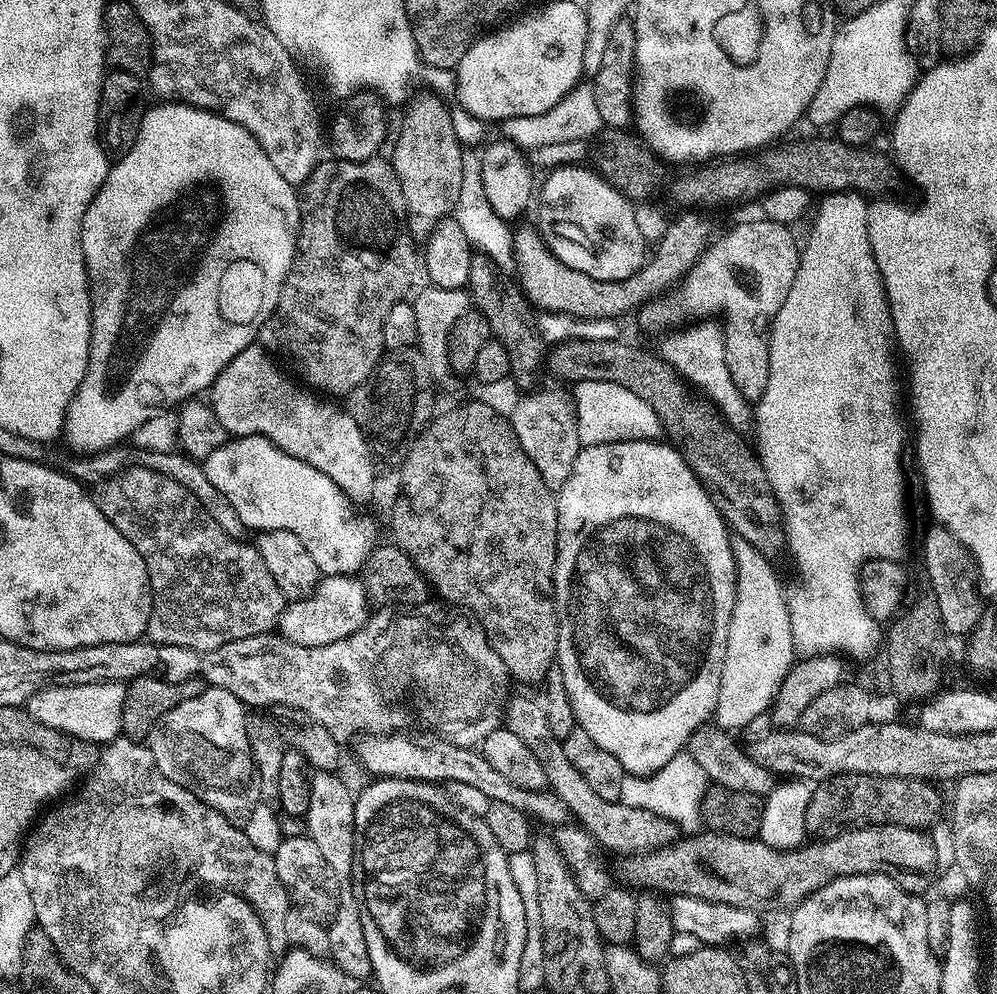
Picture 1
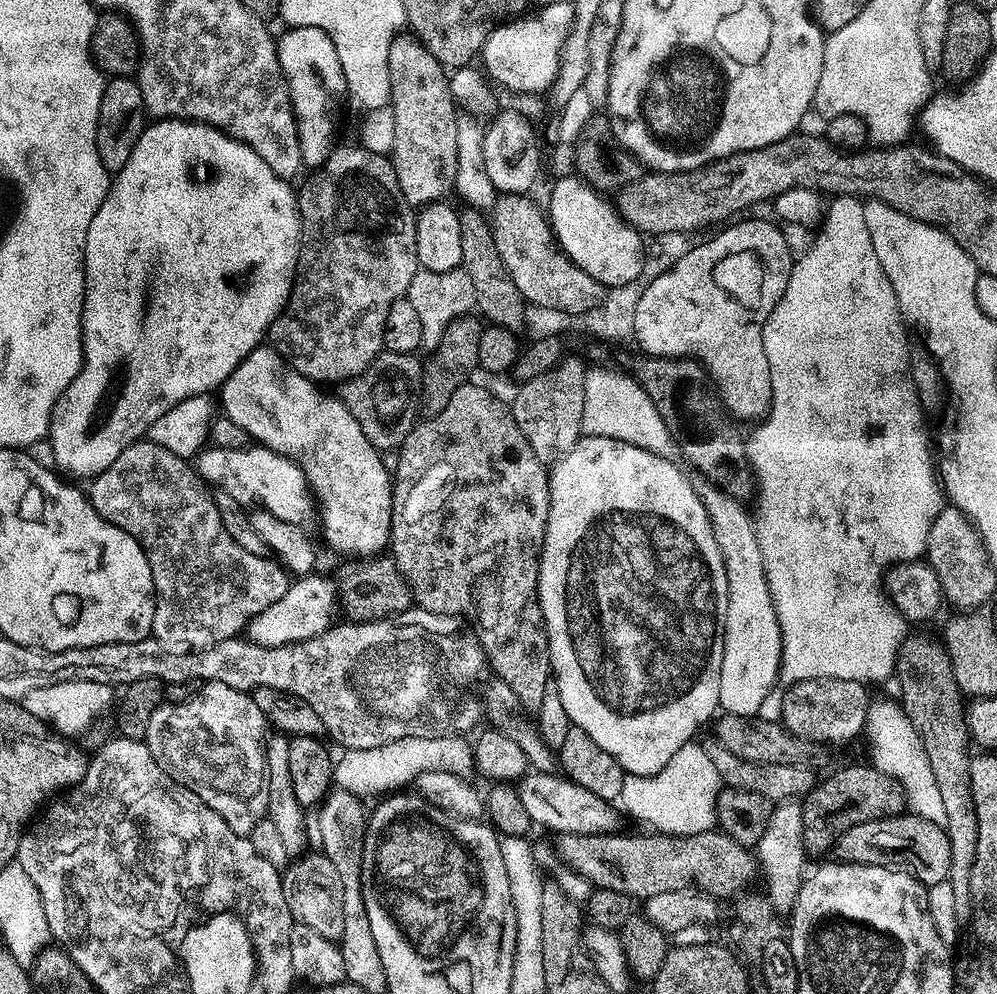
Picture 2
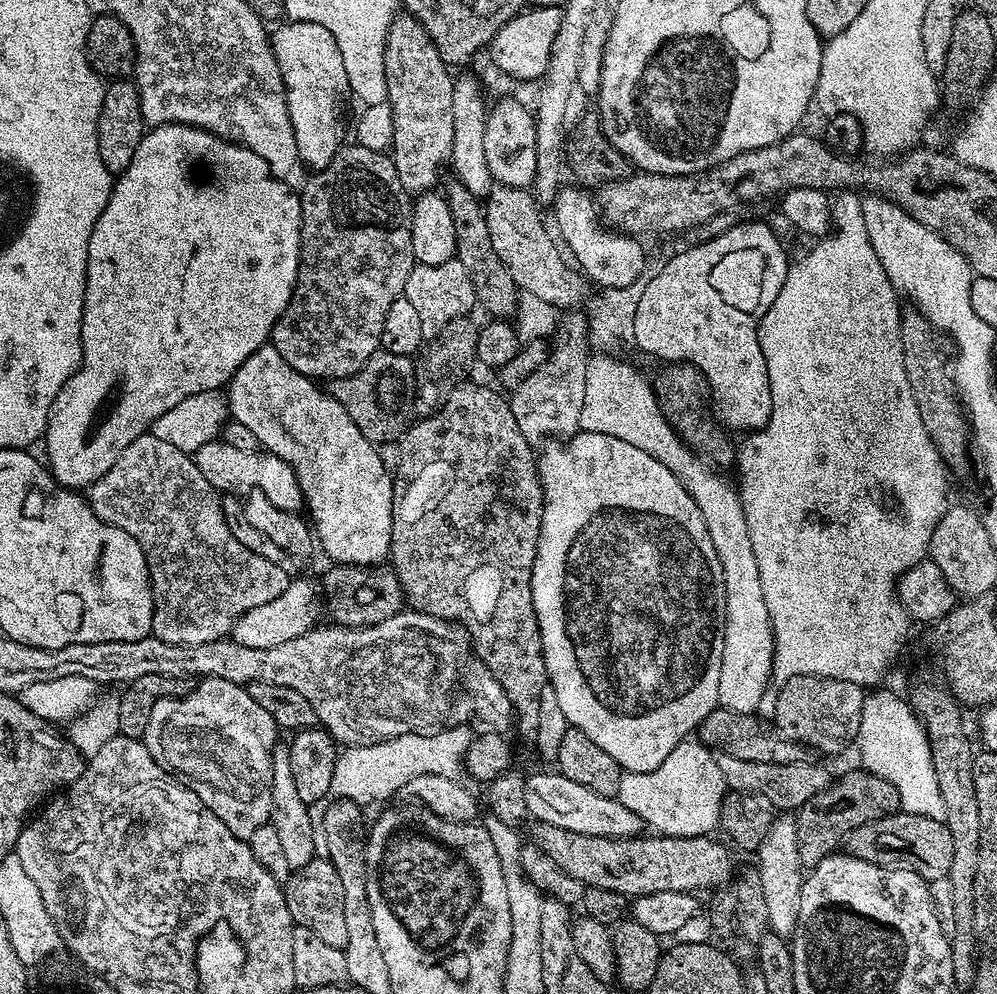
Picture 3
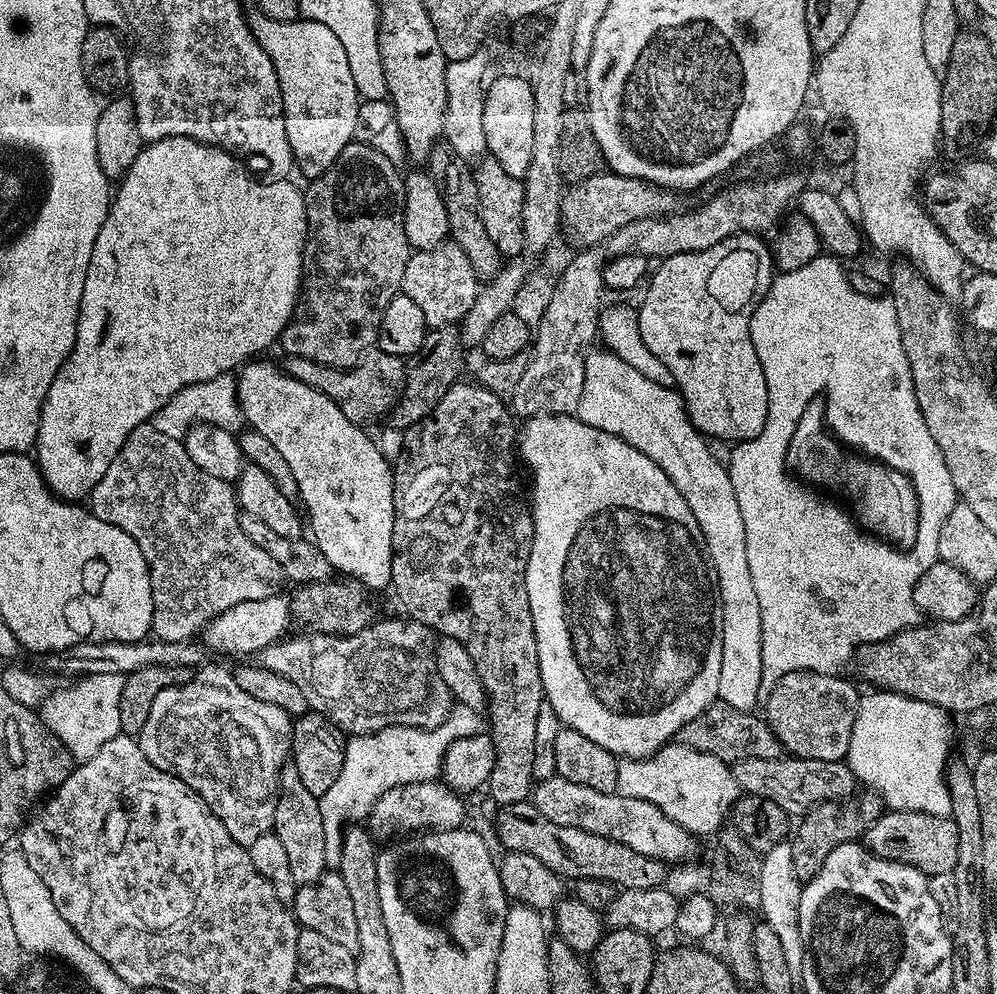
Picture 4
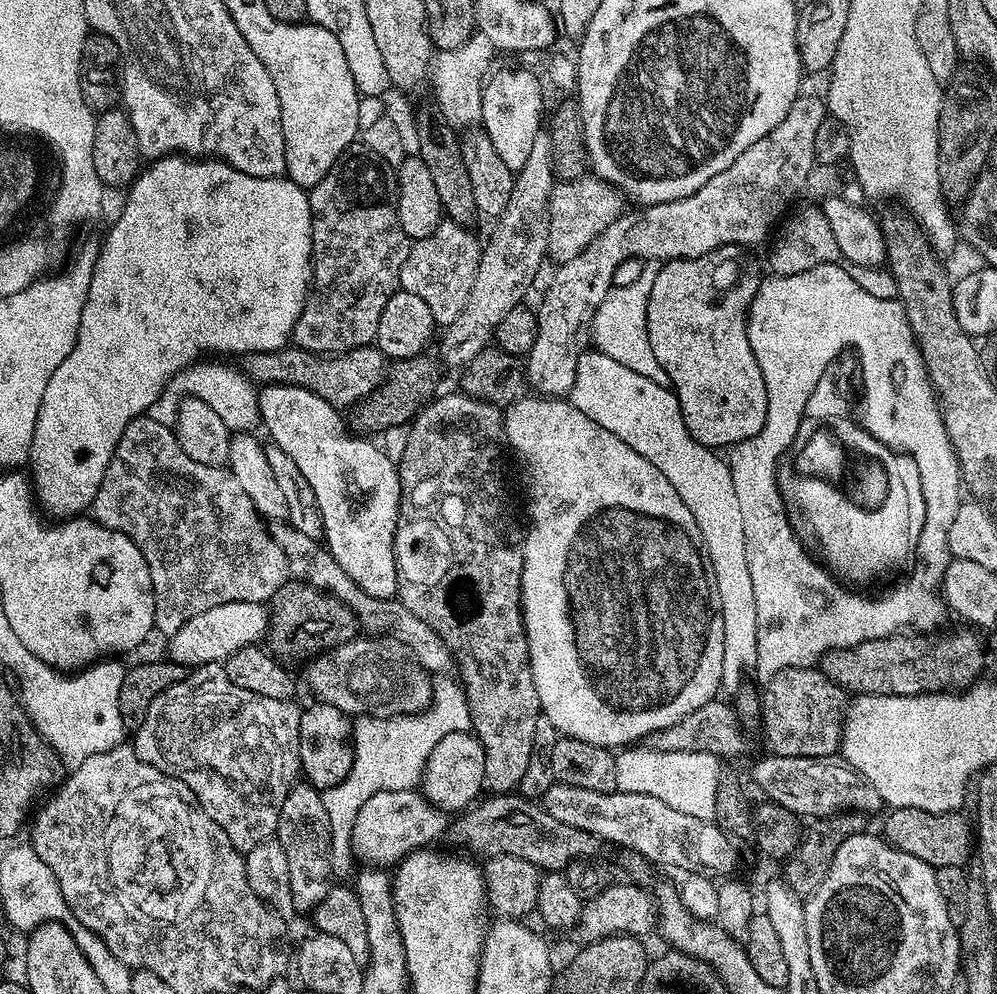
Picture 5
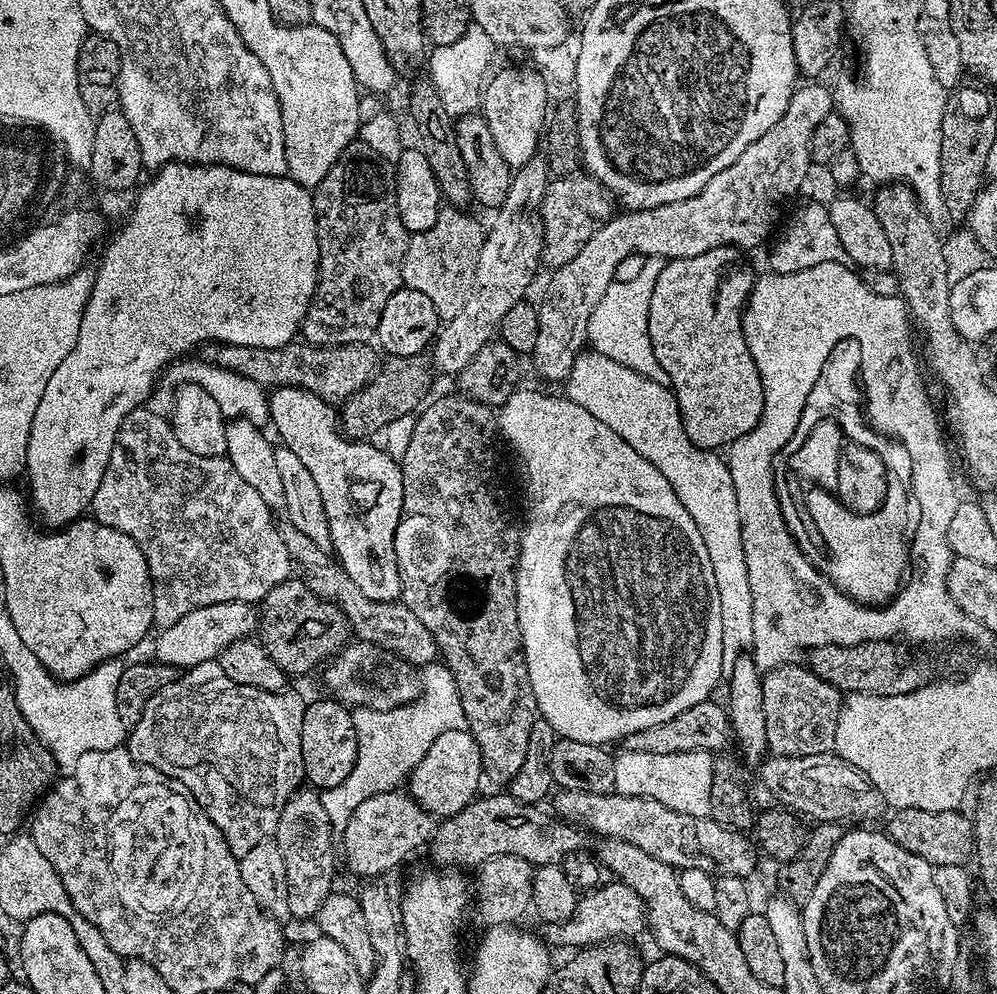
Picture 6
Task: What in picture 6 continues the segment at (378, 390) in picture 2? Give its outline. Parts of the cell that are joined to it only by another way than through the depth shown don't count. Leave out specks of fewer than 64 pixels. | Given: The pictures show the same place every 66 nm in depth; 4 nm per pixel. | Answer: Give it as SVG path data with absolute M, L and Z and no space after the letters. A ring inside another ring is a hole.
M213 342L203 345L202 356L209 364L237 372L242 378L250 378L250 382L258 382L266 390L301 388L322 398L327 404L340 406L355 392L365 388L376 375L378 359L375 351L377 349L371 343L316 348L312 344L293 342L280 348L263 348Z

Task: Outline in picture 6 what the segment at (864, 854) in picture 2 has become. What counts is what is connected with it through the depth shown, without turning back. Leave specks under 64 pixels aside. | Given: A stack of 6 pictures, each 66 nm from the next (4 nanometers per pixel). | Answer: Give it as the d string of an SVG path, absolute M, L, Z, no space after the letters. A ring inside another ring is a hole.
M897 808L887 817L886 834L891 840L898 842L902 850L918 854L918 858L922 858L933 868L967 865L973 859L976 839L972 829L973 817L963 816L962 813L963 811L954 808L937 812L917 808Z

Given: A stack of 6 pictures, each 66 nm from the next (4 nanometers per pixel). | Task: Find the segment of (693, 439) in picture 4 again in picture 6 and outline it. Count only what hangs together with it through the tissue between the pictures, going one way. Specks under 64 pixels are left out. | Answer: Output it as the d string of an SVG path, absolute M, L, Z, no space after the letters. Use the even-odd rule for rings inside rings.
M593 350L580 352L578 358L574 358L566 387L569 400L594 414L598 422L610 426L622 442L634 446L634 450L638 450L638 454L642 454L642 458L646 458L646 462L650 462L650 466L654 466L654 470L670 482L674 494L678 494L678 502L690 510L690 518L694 518L694 526L698 526L698 534L702 534L702 542L706 542L706 554L710 554L710 566L714 570L714 583L718 585L718 603L722 606L722 658L725 669L730 670L736 659L751 645L754 598L750 598L750 574L746 574L746 554L742 550L742 522L738 522L738 497L734 494L734 478L730 478L727 459L715 451L694 446L694 442L686 438L676 395L671 387L658 385L604 354Z

